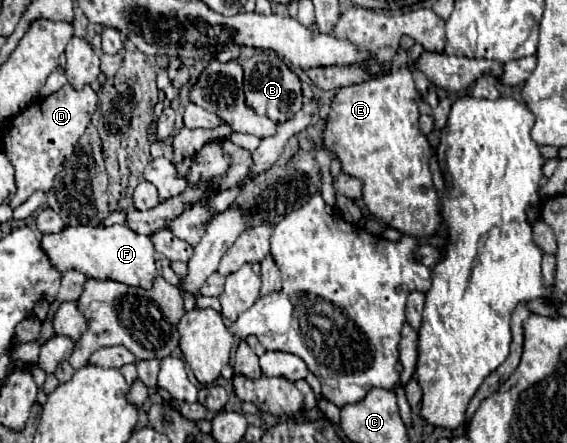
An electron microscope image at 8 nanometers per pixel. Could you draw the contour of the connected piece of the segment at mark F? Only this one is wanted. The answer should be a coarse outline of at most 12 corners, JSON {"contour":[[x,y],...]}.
{"contour":[[126,226],[46,234],[58,272],[152,288],[154,246]]}

